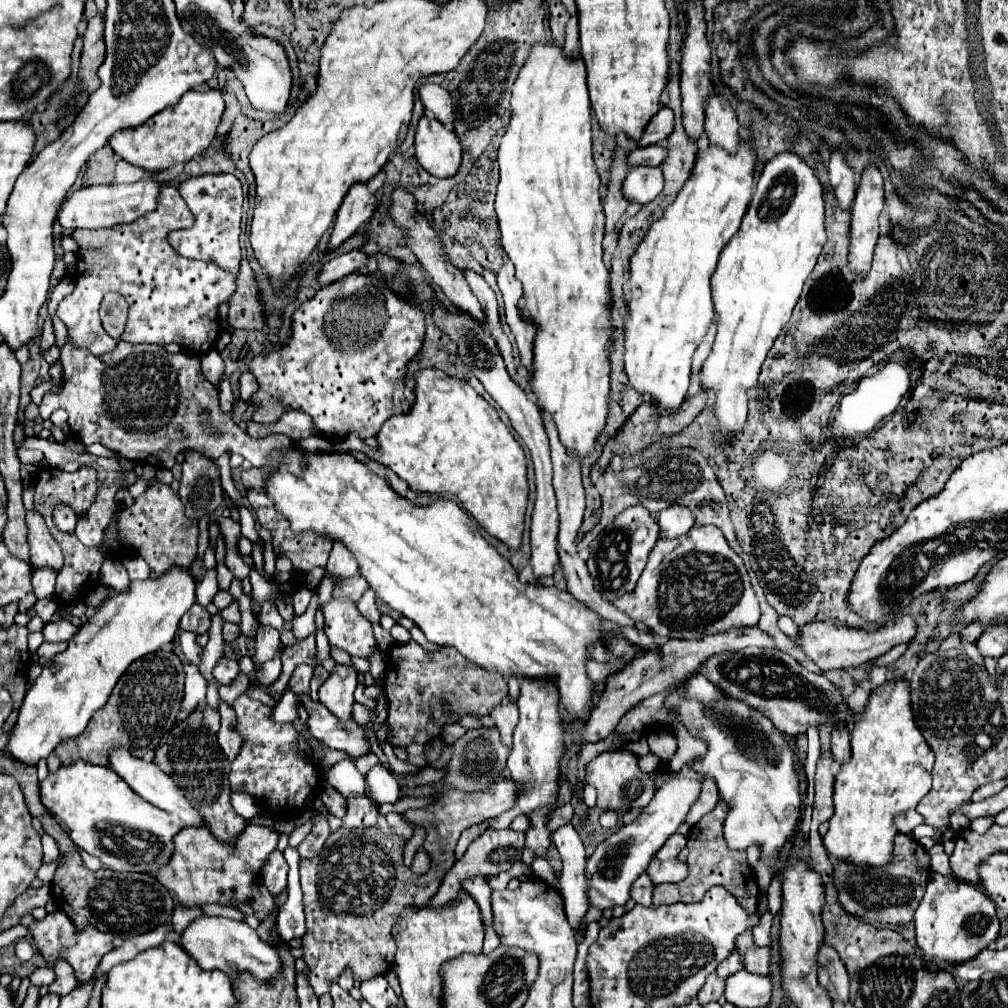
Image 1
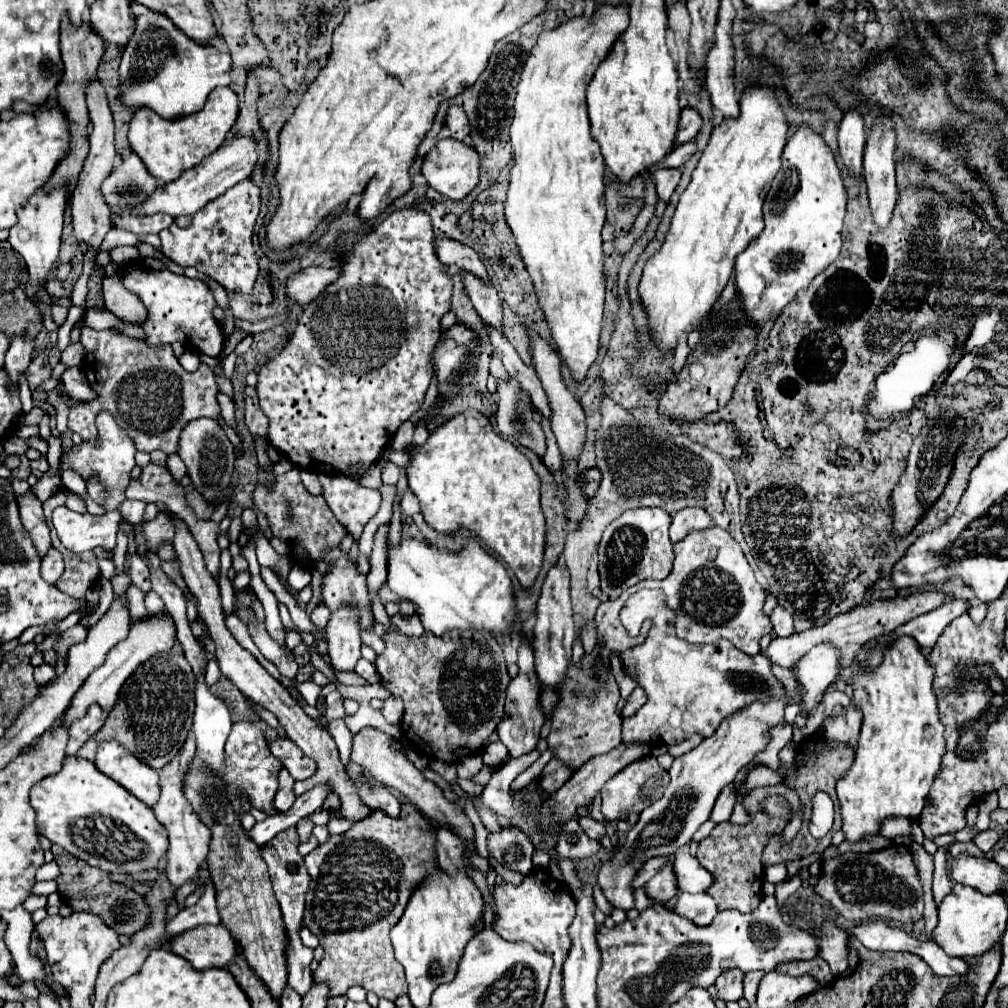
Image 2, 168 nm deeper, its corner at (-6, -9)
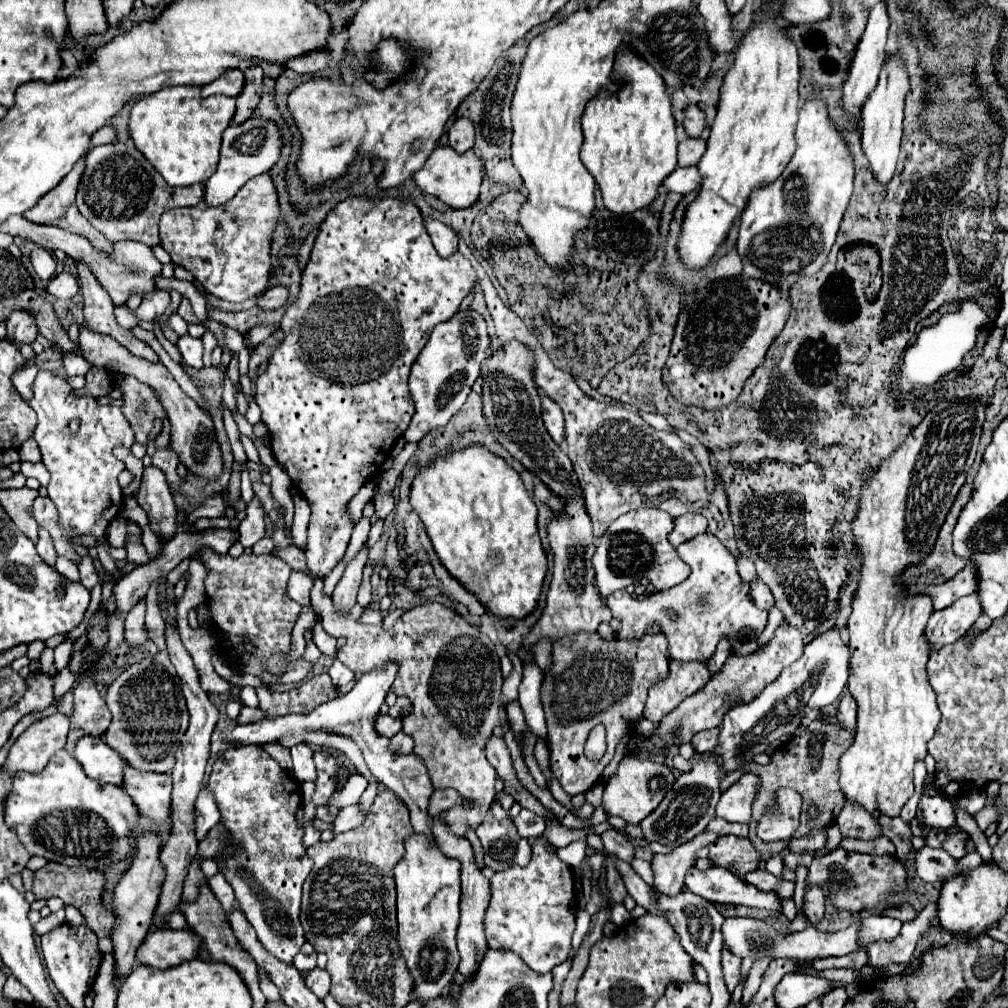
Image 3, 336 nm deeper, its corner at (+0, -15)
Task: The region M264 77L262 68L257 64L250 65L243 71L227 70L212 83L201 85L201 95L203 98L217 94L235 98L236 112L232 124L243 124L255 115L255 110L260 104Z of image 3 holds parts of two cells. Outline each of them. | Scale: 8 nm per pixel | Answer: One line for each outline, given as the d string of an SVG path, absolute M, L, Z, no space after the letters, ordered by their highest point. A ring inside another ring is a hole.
M257 64L250 65L243 70L245 76L245 85L243 92L236 98L236 112L233 118L233 125L243 124L252 115L255 115L255 110L260 104L263 92L263 78L265 74L262 68Z
M231 69L223 72L218 79L210 84L201 85L201 95L206 98L210 95L221 94L237 98L243 92L245 76L240 69Z

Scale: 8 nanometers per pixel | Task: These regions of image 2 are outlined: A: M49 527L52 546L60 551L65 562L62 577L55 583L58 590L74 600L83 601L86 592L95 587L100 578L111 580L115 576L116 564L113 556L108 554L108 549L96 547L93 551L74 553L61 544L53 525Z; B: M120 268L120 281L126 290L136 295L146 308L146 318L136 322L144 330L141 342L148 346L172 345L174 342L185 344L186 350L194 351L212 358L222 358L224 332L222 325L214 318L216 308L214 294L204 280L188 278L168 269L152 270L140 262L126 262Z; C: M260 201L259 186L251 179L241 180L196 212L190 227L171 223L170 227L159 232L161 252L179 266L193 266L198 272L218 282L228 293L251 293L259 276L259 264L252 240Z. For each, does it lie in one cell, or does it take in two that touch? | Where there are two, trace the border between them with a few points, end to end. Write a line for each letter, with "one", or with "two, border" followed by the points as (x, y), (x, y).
A: two, border (93, 550), (98, 564), (100, 577)
B: one
C: one

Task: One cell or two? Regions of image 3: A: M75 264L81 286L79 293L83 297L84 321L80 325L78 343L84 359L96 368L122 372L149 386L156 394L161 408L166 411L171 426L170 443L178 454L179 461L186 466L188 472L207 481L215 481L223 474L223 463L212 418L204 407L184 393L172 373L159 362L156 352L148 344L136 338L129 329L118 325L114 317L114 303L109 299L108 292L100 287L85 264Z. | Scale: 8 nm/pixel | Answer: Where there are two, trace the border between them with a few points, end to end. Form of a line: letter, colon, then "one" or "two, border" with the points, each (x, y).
A: two, border (81, 324), (95, 331), (111, 335), (122, 346), (144, 359), (158, 361)

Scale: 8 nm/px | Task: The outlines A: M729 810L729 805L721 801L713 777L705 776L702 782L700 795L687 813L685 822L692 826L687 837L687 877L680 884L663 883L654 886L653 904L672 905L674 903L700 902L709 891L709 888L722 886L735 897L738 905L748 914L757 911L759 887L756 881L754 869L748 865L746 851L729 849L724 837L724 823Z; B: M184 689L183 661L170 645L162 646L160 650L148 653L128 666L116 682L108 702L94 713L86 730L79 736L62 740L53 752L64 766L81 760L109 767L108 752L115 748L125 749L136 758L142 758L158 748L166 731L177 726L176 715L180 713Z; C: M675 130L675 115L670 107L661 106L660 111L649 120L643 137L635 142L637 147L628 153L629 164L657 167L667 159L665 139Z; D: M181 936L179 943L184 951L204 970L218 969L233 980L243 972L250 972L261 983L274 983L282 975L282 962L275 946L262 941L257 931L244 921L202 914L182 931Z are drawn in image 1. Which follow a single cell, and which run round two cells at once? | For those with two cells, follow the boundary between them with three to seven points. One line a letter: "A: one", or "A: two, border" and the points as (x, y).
A: two, border (720, 801), (707, 813), (692, 826)
B: one
C: two, border (664, 142), (655, 142), (637, 147)
D: one

